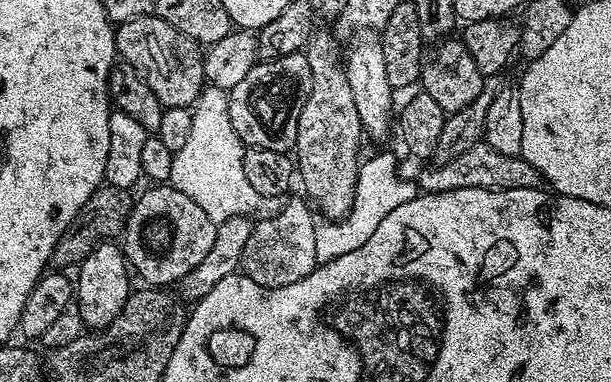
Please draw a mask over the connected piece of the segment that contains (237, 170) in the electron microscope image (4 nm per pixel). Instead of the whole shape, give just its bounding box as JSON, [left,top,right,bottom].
[169,88,264,223]

